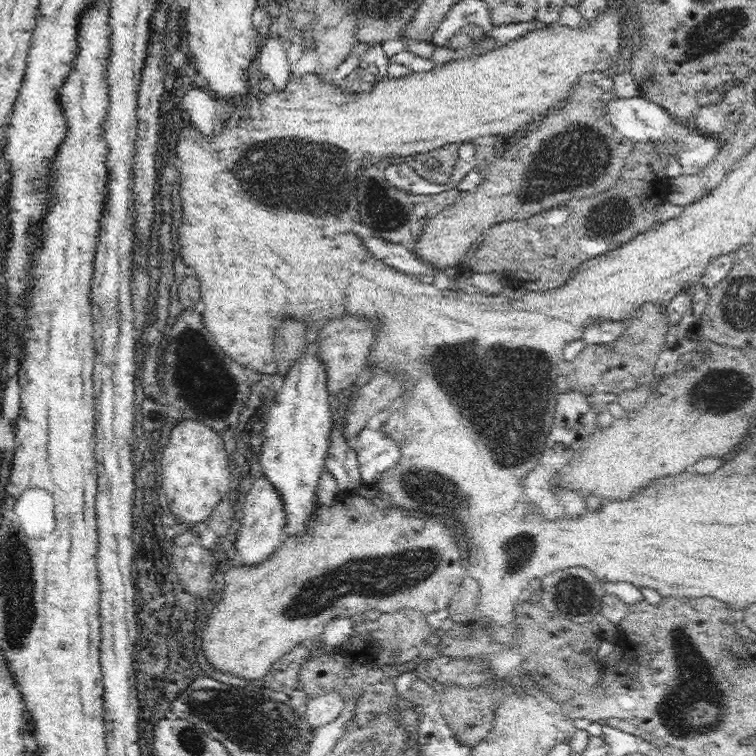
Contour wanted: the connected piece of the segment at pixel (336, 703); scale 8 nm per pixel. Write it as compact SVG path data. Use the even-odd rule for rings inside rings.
M328 691L307 701L302 710L302 718L305 726L316 729L334 721L344 709L344 696L338 691Z

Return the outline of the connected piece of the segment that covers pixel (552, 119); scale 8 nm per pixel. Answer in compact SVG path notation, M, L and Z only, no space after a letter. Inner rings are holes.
M588 76L580 77L565 102L548 109L536 130L524 134L516 146L504 152L504 156L498 158L484 172L484 182L479 184L474 192L459 192L454 204L442 209L428 221L416 244L417 258L442 272L445 268L460 267L468 250L476 245L483 232L492 225L509 220L527 219L535 213L564 206L573 198L598 196L612 187L635 144L632 139L622 136L604 115L606 104L616 98L614 89L604 92Z

